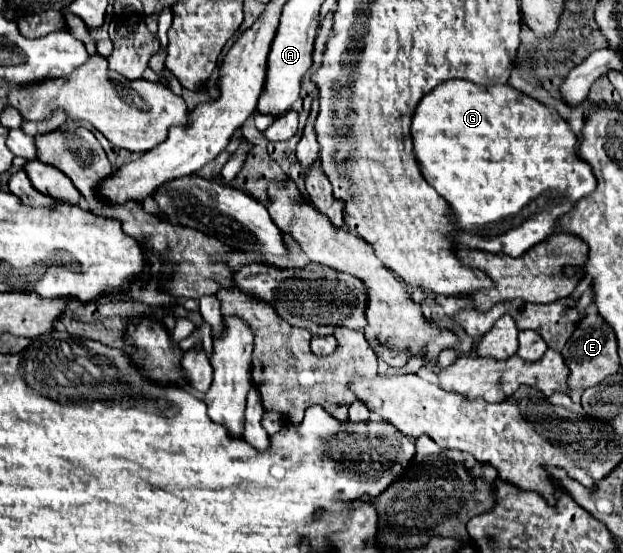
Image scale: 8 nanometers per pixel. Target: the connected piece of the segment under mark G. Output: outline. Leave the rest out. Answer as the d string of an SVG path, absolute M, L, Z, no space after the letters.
M462 80L444 82L440 88L426 94L422 98L422 102L418 104L418 108L412 116L412 140L414 140L414 152L420 162L422 176L456 212L458 226L460 226L460 234L456 236L456 242L460 248L476 248L476 250L484 250L484 252L492 252L492 254L502 252L512 258L522 256L526 250L530 250L532 246L536 246L538 242L542 242L550 234L554 234L558 228L558 220L564 214L568 214L570 210L574 210L574 206L578 204L580 198L594 192L594 174L592 174L590 166L586 166L586 162L582 162L582 158L578 158L578 150L576 150L578 140L576 140L576 134L572 132L572 128L568 126L568 122L562 120L562 116L554 108L544 106L536 98L532 98L508 84L480 86L480 84L472 84L472 82L462 82Z

